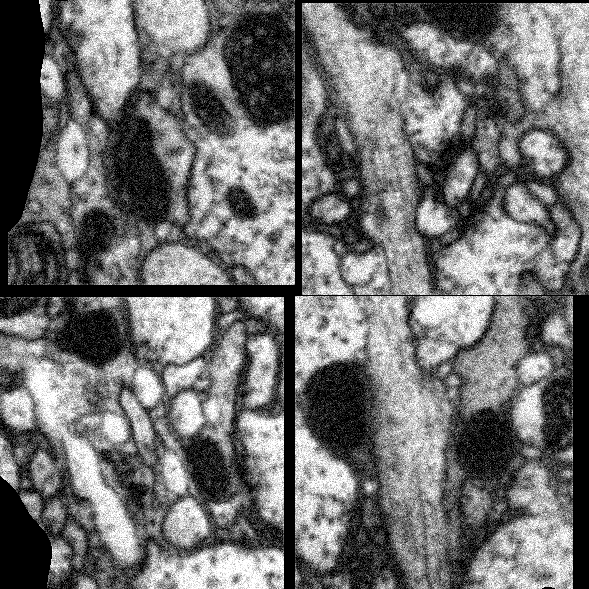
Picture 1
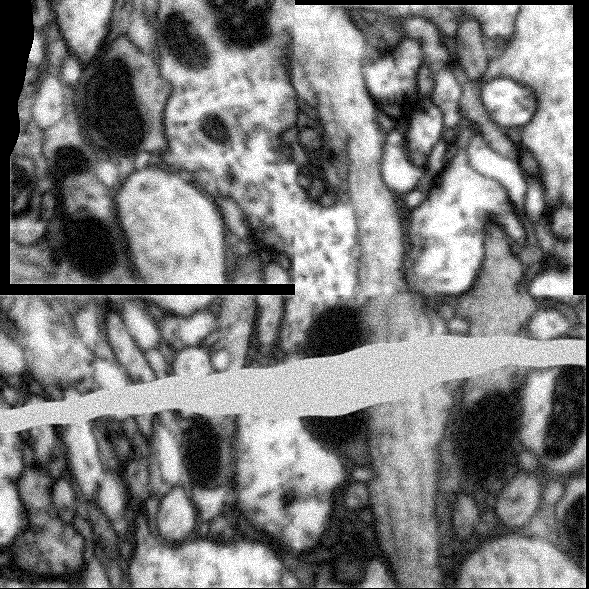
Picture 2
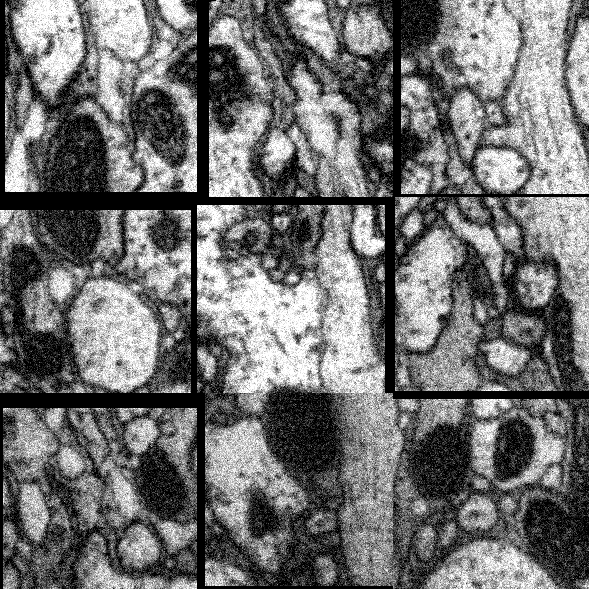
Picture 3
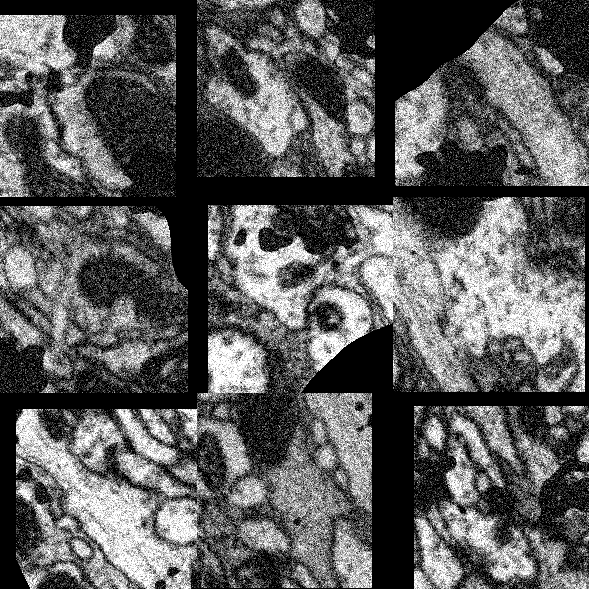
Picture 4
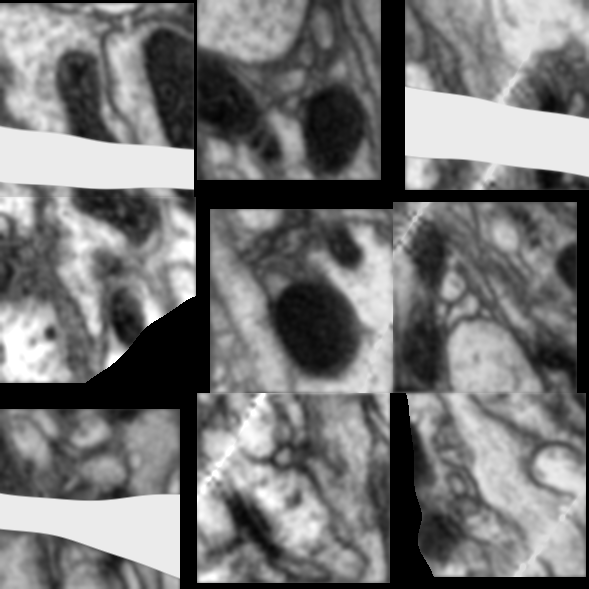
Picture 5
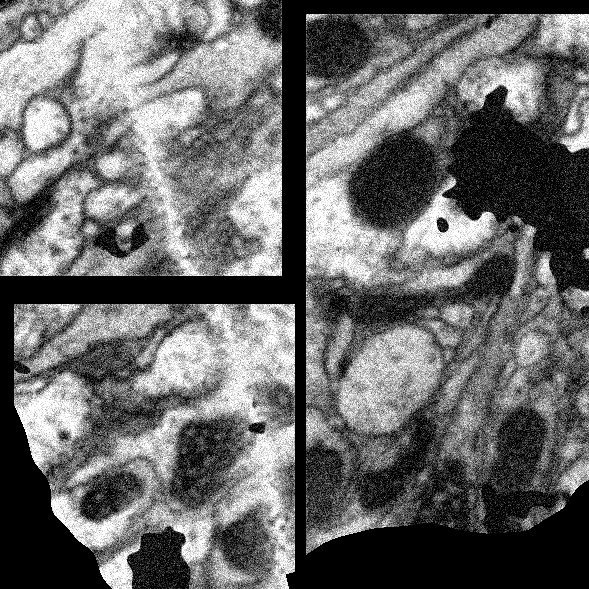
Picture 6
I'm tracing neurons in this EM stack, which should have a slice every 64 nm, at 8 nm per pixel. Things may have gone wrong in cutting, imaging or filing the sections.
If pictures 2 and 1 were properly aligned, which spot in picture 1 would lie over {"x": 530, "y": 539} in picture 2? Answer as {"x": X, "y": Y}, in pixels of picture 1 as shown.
{"x": 542, "y": 515}

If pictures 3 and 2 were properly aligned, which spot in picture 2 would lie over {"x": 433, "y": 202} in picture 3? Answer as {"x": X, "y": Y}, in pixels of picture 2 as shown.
{"x": 454, "y": 139}

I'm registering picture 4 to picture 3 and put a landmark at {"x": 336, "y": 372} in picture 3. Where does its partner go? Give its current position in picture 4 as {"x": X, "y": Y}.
{"x": 422, "y": 268}

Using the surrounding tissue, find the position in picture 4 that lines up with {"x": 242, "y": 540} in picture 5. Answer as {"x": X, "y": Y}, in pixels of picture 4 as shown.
{"x": 466, "y": 578}

